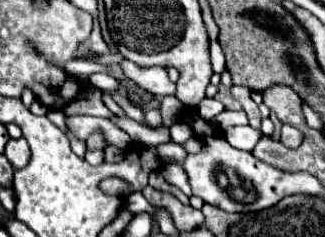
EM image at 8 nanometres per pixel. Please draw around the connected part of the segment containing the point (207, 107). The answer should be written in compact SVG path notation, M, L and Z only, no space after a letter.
M205 99L205 101L199 103L197 109L199 109L199 115L201 115L203 119L211 121L215 115L219 115L219 113L225 111L225 105L223 105L221 101L217 101L217 99Z

